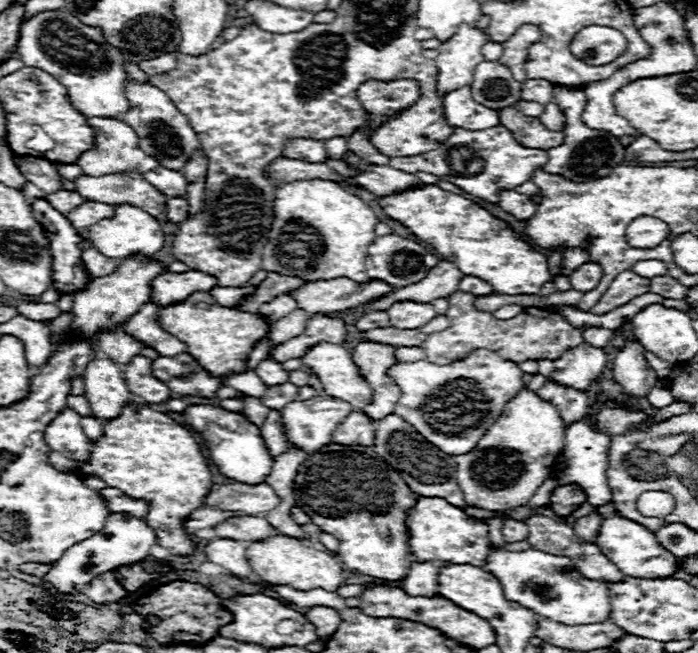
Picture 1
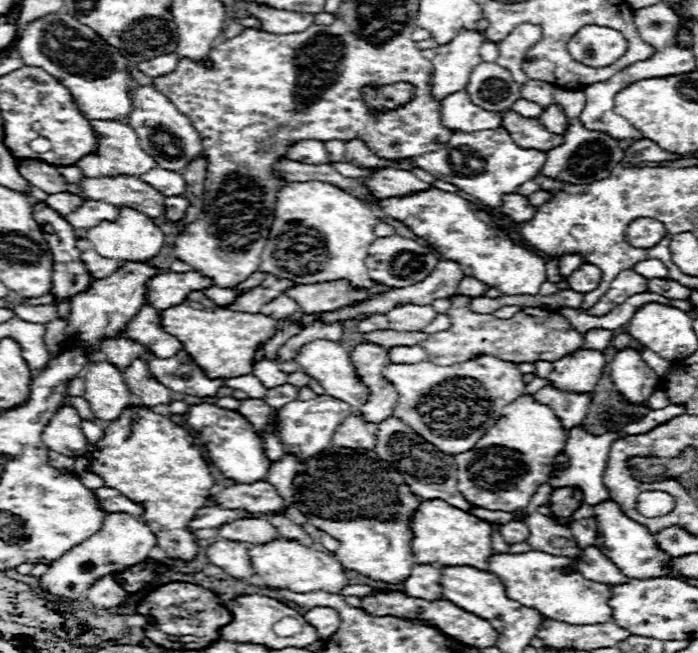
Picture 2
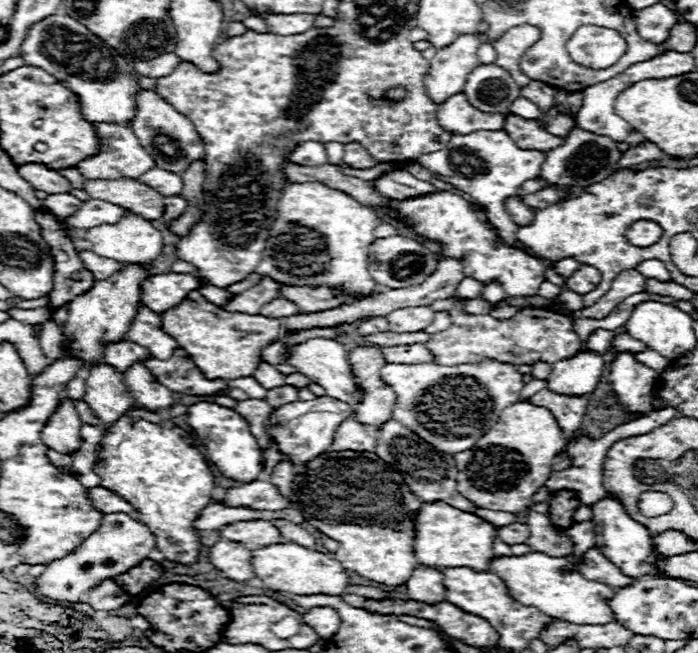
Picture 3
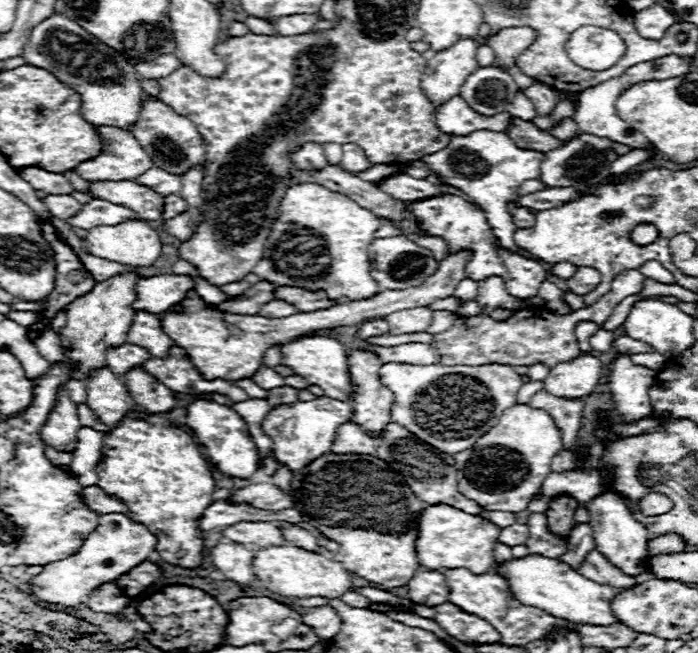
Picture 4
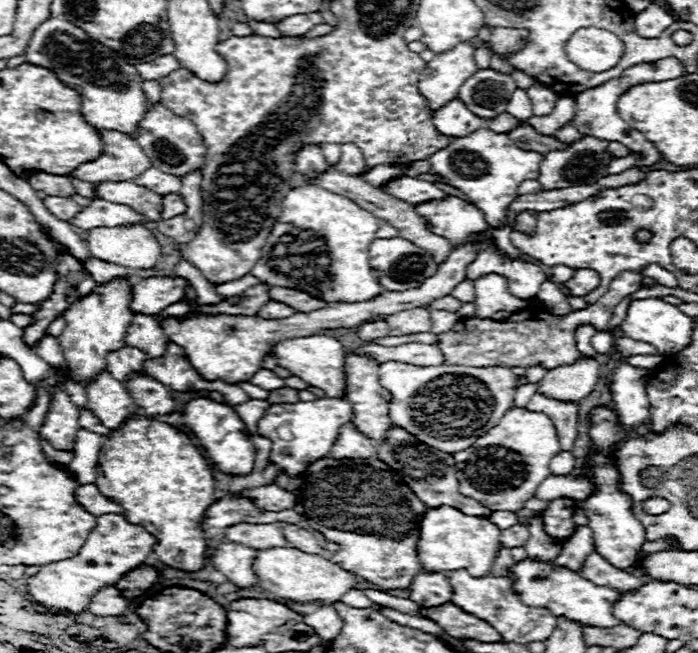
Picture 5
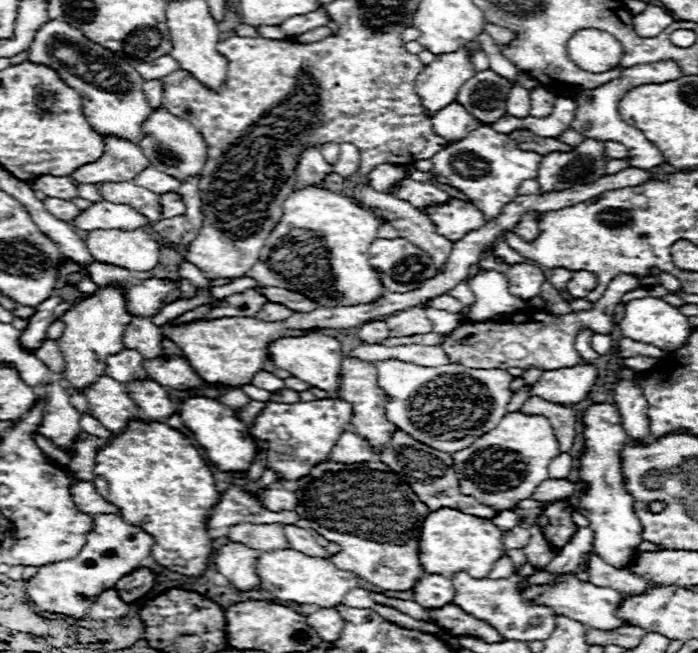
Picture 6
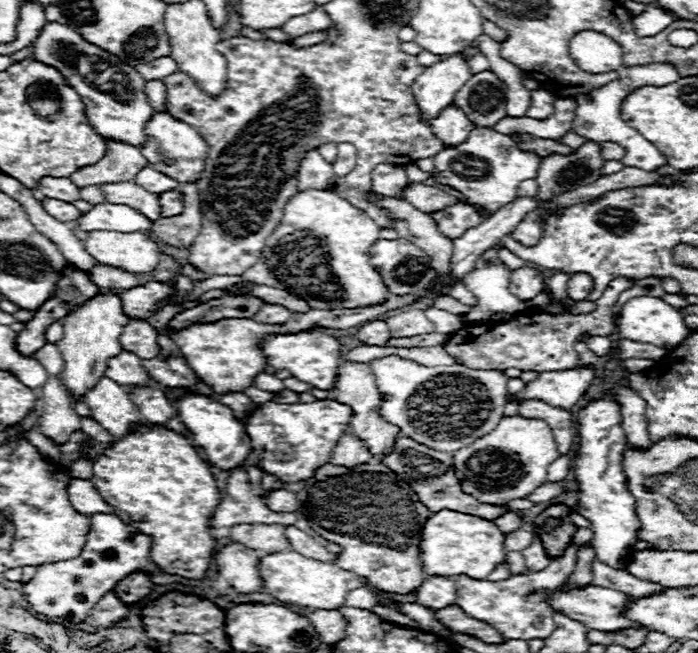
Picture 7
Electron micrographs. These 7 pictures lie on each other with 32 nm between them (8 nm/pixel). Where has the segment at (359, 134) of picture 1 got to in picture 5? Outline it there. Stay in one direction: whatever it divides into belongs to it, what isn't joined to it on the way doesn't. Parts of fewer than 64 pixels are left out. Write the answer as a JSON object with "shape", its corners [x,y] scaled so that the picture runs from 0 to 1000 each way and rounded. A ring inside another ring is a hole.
{"shape":[[[493,221],[490,224],[490,242],[481,251],[481,257],[490,257],[490,263],[501,263],[501,266],[516,266],[524,257],[519,230],[507,221]]]}

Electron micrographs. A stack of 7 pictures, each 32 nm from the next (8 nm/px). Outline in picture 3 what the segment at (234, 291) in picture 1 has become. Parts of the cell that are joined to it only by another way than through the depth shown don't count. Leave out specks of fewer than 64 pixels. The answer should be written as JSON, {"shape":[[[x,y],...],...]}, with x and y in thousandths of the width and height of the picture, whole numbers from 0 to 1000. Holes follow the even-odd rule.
{"shape":[[[304,435],[289,438],[287,447],[289,447],[289,453],[295,453],[301,462],[307,462],[307,466],[312,466],[312,469],[318,469],[318,466],[324,466],[324,462],[330,462],[330,459],[335,456],[335,450],[330,450],[327,444],[318,444],[318,441],[304,438]]]}

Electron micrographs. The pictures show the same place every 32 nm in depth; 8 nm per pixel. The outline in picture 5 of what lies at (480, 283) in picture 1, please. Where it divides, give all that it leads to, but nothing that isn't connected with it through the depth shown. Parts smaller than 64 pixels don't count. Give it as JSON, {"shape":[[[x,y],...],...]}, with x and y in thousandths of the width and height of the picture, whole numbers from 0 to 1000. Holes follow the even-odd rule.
{"shape":[[[670,426],[662,429],[662,432],[653,438],[653,444],[648,447],[648,453],[656,456],[659,462],[678,462],[681,450],[676,429],[670,429]]]}

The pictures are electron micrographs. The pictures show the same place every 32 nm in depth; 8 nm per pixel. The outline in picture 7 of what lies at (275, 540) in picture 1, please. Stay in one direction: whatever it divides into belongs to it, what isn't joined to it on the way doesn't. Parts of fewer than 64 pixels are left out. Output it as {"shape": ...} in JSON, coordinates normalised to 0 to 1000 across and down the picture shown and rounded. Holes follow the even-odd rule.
{"shape":[[[421,842],[410,845],[393,845],[375,851],[370,864],[370,876],[378,888],[378,900],[398,919],[415,922],[424,928],[441,928],[441,931],[487,931],[493,928],[493,919],[501,904],[516,900],[519,891],[507,876],[487,873],[476,861],[461,861],[453,855],[438,855]]]}

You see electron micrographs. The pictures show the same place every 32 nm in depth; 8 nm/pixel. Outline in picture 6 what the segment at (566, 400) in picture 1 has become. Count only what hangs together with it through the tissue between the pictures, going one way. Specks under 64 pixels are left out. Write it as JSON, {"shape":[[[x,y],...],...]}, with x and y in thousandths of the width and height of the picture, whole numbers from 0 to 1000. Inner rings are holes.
{"shape":[[[762,606],[748,622],[748,628],[759,631],[759,634],[782,637],[788,643],[788,649],[794,649],[794,665],[799,668],[802,692],[817,692],[822,671],[825,671],[825,628],[822,628],[822,622],[805,622],[805,619],[794,619],[779,609]]]}

